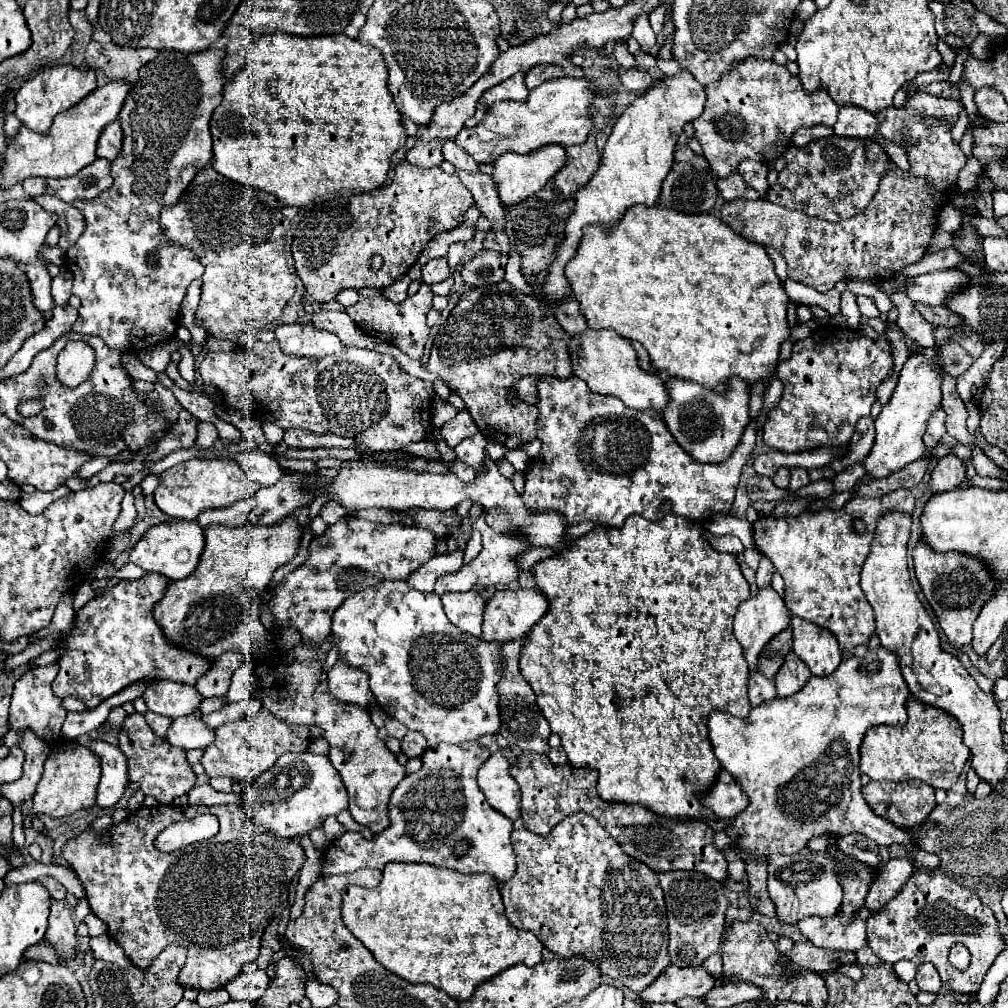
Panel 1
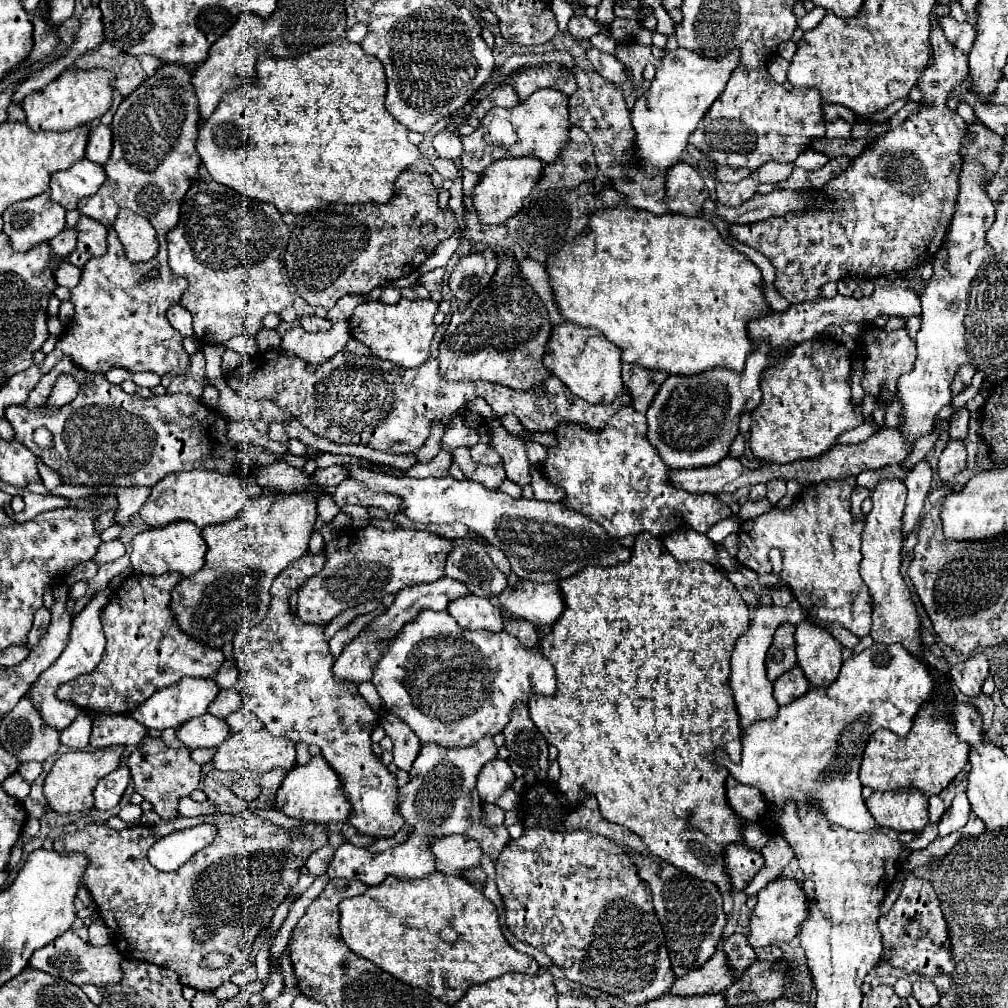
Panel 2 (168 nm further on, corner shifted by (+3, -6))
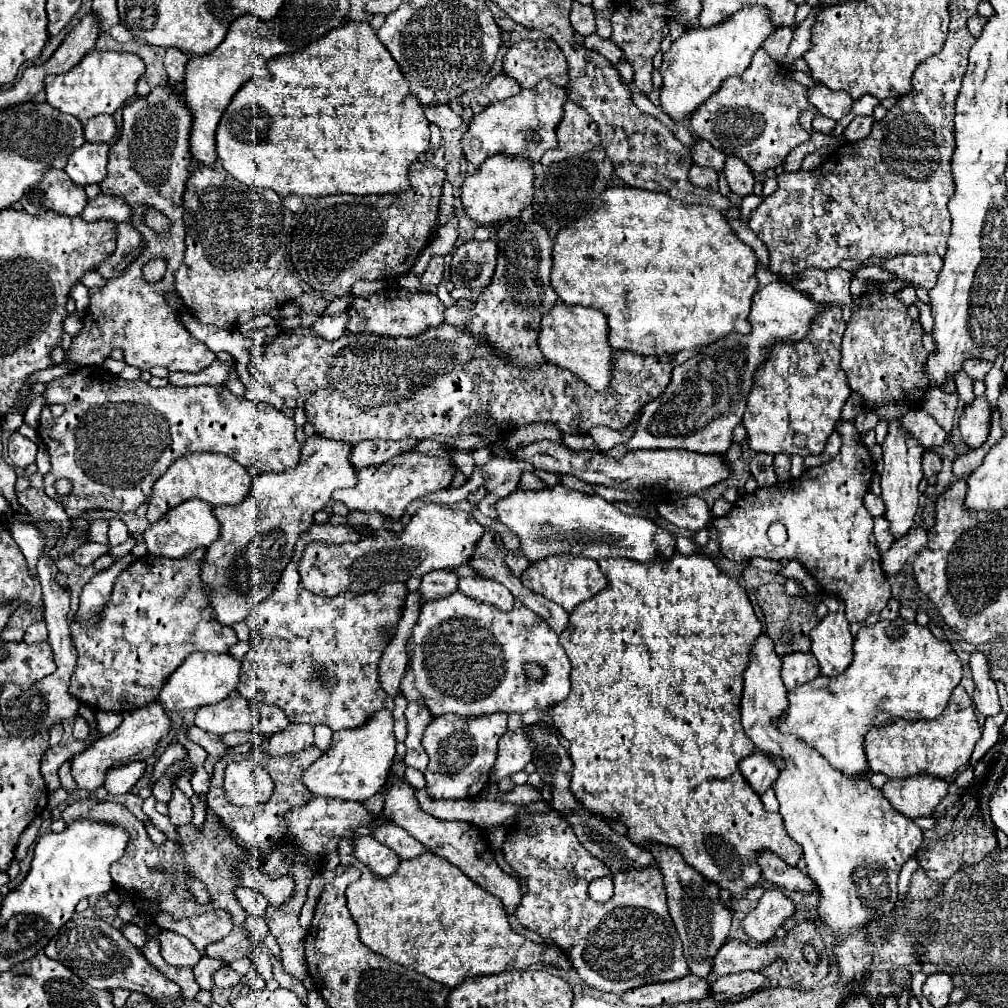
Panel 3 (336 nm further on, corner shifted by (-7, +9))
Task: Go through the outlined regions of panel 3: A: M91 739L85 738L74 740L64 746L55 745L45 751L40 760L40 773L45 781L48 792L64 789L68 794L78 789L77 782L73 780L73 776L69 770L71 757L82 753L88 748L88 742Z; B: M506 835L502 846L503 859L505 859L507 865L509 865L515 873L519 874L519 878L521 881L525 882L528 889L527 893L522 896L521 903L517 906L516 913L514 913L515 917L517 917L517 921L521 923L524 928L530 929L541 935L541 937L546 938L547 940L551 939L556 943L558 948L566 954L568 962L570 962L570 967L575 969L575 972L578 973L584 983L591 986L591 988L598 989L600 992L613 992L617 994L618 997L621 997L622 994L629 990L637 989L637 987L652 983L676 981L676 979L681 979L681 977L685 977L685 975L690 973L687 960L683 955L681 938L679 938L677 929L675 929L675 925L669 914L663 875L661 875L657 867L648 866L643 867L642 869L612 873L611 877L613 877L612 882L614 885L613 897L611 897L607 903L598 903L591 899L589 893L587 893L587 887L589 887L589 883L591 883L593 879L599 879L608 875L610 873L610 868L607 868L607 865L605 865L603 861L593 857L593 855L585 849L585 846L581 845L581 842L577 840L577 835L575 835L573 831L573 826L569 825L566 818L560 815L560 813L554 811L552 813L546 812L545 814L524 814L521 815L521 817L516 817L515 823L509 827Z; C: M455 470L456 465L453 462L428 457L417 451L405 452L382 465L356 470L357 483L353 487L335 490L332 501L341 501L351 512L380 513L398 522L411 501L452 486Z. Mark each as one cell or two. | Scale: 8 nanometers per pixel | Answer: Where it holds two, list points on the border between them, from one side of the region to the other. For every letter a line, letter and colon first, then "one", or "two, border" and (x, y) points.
A: two, border (69, 761), (67, 760), (57, 772), (60, 785)
B: one
C: one

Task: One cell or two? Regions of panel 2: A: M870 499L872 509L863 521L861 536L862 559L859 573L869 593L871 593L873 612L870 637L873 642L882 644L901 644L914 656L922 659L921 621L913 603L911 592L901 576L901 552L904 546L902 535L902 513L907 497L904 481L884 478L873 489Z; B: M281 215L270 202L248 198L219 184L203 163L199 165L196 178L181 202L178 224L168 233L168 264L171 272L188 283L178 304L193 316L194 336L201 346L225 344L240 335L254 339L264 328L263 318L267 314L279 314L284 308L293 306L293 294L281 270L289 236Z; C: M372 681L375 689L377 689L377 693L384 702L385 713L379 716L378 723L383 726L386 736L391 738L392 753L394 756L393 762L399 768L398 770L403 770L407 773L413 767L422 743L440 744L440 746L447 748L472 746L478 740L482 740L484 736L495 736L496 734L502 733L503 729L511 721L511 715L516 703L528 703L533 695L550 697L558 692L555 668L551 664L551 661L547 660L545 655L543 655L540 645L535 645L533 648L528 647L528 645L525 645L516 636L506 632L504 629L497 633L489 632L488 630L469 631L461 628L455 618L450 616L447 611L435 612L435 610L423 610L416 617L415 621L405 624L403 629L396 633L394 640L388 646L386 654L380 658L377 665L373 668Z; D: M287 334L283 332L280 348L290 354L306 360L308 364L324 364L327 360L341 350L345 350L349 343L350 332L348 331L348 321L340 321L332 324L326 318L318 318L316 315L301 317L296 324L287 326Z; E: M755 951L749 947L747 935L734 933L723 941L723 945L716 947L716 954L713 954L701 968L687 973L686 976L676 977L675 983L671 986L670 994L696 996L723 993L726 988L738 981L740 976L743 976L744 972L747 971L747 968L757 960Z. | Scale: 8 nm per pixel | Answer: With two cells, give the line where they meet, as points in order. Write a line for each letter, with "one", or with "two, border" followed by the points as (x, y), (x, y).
A: one
B: one
C: two, border (385, 712), (390, 712), (402, 719), (422, 742)
D: two, border (296, 323), (309, 332), (325, 330), (332, 324)
E: two, border (723, 945), (727, 961), (733, 970), (736, 980)

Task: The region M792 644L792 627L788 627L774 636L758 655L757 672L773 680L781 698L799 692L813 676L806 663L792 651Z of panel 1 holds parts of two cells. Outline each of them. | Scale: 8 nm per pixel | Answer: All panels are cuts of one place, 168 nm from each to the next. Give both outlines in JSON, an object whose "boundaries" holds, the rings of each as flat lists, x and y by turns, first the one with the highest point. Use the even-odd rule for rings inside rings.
{"boundaries":[[[792,627,782,630,780,634,774,636,758,655,757,672,768,680,773,680,776,673,782,667,784,658,788,652,792,651,793,634]],[[790,651,786,654,784,662,780,670,773,678,775,683,777,696,787,698,796,694,808,682,809,678,813,676,806,663,802,662,795,652]]]}

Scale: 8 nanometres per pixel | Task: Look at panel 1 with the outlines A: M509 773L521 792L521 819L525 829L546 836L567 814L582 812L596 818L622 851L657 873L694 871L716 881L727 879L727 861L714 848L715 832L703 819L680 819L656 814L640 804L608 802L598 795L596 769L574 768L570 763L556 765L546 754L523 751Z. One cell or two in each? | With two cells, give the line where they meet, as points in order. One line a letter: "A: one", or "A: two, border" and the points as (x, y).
A: one

